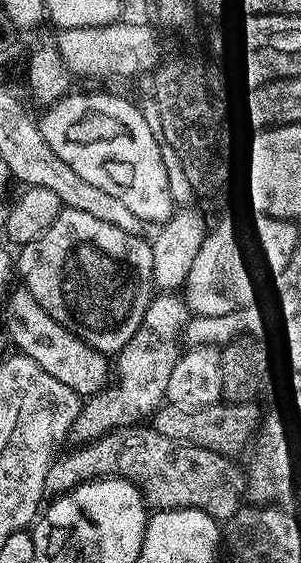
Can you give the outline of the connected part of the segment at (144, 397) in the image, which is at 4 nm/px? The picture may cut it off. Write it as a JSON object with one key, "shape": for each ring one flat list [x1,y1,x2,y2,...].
{"shape":[[158,292,146,306,138,322,136,334,113,359,112,374,118,383,107,384,102,391,87,397,81,403,76,420,70,425,69,441,74,444,94,442,121,426,137,426,149,419,159,406,163,405,168,376,180,353,174,347,174,333,185,331,188,311,185,301,174,292]]}

